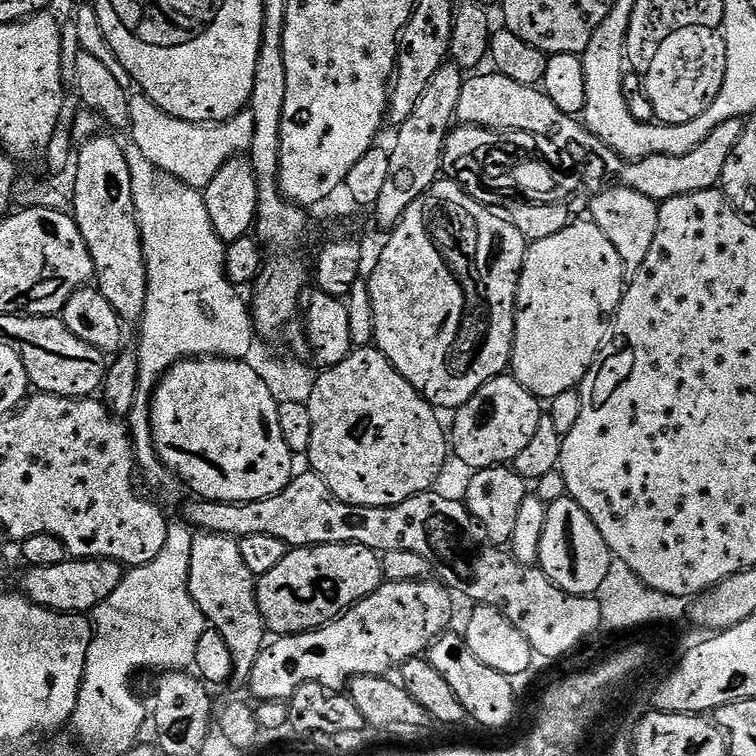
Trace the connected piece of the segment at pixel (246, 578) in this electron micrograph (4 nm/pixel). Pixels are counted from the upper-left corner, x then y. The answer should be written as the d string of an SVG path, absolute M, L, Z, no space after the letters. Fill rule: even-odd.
M197 531L193 535L188 589L198 606L198 610L202 610L204 619L210 625L211 631L222 634L226 647L230 649L230 658L234 658L234 670L231 679L233 685L247 685L248 679L252 677L254 662L258 662L258 656L266 645L264 619L260 613L258 598L256 597L257 579L258 577L251 572L244 559L242 559L240 541L233 540L231 536L223 536L213 532Z

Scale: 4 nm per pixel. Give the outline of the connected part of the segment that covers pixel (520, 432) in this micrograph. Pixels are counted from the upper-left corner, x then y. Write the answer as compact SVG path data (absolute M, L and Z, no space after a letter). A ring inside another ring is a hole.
M511 374L495 376L474 398L470 398L461 408L455 409L456 421L450 424L450 448L454 456L466 462L474 470L482 468L495 468L515 462L518 454L530 443L530 437L534 435L534 430L538 430L538 422L542 415L541 401L530 394L516 377Z

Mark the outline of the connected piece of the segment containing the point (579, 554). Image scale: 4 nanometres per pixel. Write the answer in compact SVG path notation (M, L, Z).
M566 495L558 502L548 505L538 567L563 592L570 596L595 597L606 579L606 574L610 573L612 560L612 552L606 546L598 526L594 526L590 514L586 514L586 510L578 506L578 502Z

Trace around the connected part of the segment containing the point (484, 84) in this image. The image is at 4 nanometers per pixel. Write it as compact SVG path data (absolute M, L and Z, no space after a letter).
M487 71L469 75L465 79L462 95L458 98L457 121L461 125L473 124L475 128L488 128L495 132L530 132L533 136L549 140L561 153L569 152L574 159L581 160L585 164L584 180L592 187L592 190L599 189L609 182L619 182L625 188L638 190L638 194L646 194L646 198L663 202L682 194L694 194L702 190L716 188L722 178L722 169L726 166L726 158L730 158L730 154L734 154L734 146L738 146L738 138L742 138L744 133L744 120L722 122L722 126L718 126L718 130L714 130L701 144L694 146L694 150L690 150L690 154L651 156L629 162L614 150L610 150L591 130L585 128L577 117L562 114L562 110L558 110L558 106L554 106L554 102L550 102L550 98L539 87L522 86L522 82L514 82L498 71Z

